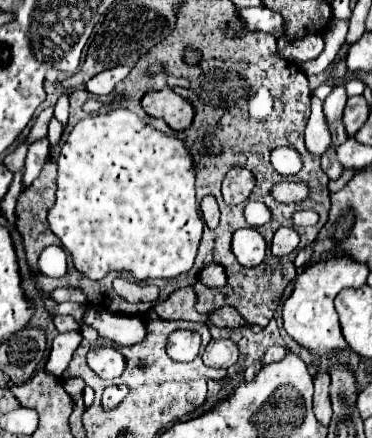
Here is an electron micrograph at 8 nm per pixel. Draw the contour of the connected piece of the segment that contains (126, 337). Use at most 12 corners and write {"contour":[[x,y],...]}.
{"contour":[[89,308],[83,320],[119,346],[147,338],[139,316],[115,316]]}

